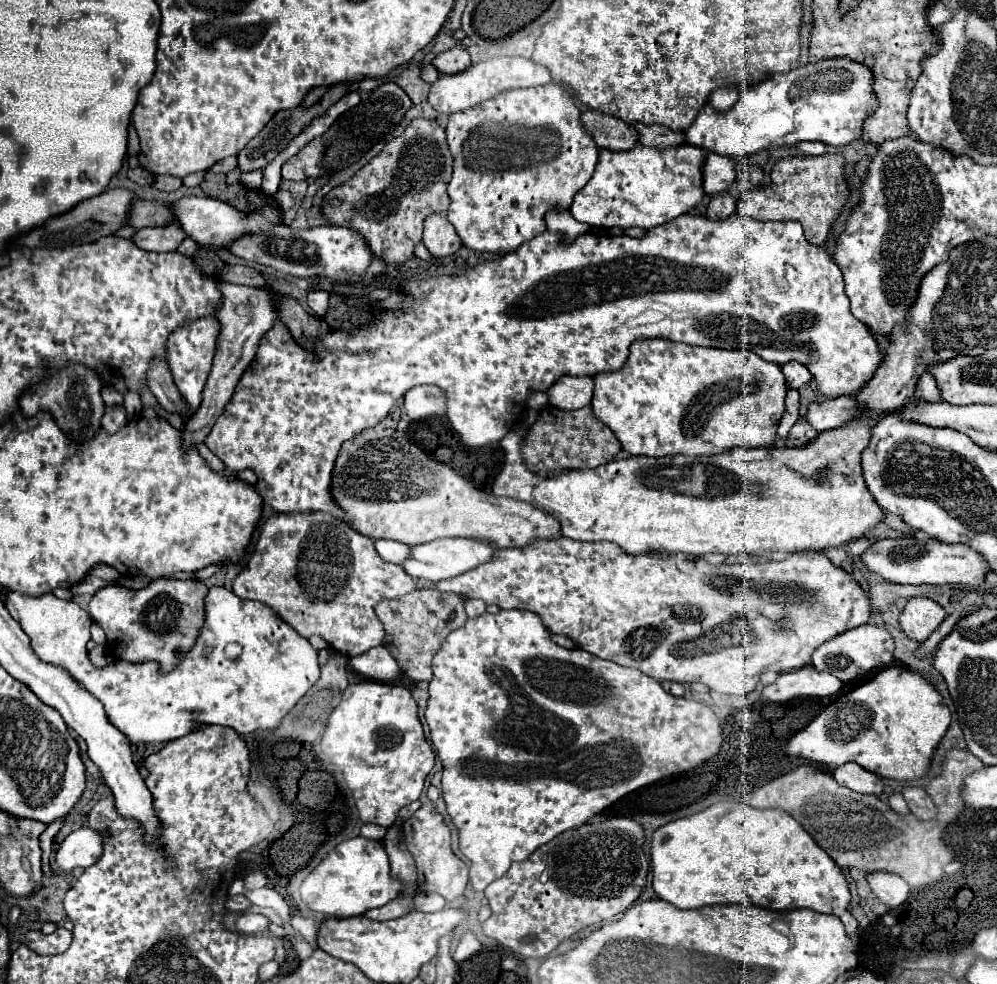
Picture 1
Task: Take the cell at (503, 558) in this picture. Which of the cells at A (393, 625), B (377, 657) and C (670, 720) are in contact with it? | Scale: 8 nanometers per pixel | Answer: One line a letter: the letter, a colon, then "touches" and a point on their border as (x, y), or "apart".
A: touches (449, 591)
B: apart
C: touches (620, 664)

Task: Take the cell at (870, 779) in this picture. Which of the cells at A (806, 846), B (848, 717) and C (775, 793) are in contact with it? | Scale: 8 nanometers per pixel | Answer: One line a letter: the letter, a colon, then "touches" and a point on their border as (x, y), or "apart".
A: apart
B: touches (860, 766)
C: touches (851, 789)

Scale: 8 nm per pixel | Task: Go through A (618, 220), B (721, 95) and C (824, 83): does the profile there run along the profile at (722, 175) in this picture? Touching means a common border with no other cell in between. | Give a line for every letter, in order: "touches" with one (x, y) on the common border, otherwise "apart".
A: touches (702, 174)
B: apart
C: touches (719, 154)

